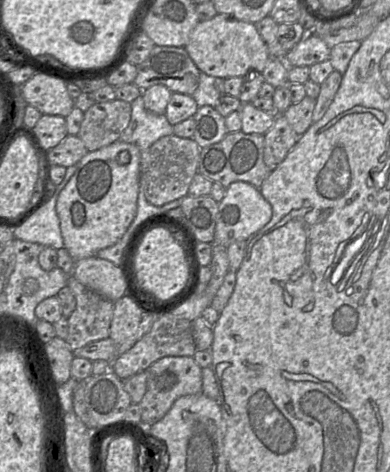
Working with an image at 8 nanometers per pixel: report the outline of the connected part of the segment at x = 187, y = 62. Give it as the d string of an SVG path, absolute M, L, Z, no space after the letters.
M155 45L137 67L133 83L142 91L161 84L173 93L192 95L198 85L200 70L185 47Z

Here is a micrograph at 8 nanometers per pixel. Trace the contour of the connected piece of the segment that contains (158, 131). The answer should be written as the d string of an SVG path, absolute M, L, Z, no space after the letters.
M142 95L130 104L130 122L119 141L135 144L143 152L161 137L174 134L173 125L165 114L155 114L145 108Z

